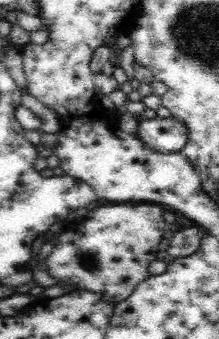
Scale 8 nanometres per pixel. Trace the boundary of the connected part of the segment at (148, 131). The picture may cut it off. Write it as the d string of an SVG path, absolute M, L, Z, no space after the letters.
M146 119L139 123L140 138L145 146L159 153L178 153L187 145L189 133L183 121L168 119Z

